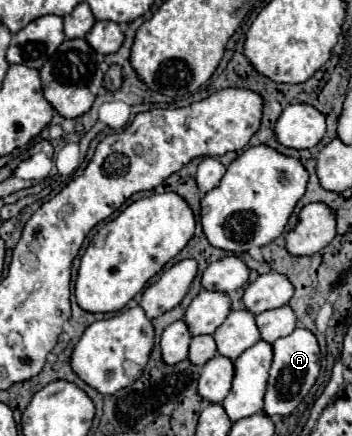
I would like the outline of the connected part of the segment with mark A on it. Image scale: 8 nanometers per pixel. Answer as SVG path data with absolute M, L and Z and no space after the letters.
M296 327L294 333L274 341L274 361L264 399L264 413L270 417L290 415L298 407L298 403L306 397L306 393L312 389L318 373L320 373L320 347L312 331Z

